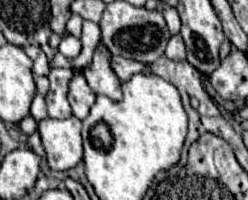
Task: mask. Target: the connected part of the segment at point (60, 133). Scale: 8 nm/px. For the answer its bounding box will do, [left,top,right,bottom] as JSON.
[40,117,82,171]

